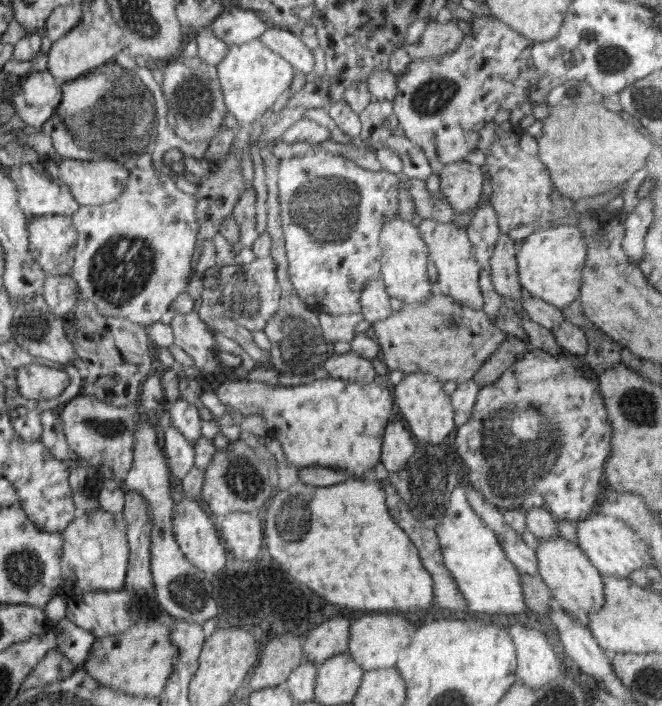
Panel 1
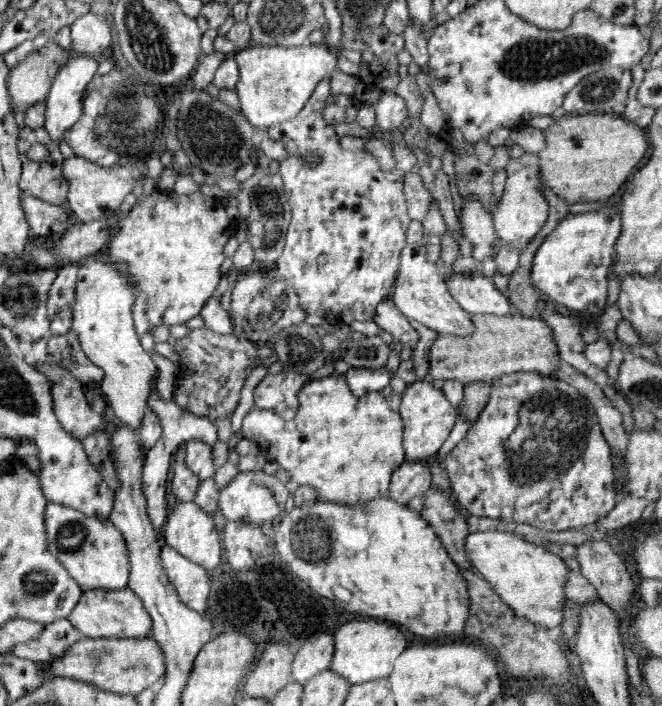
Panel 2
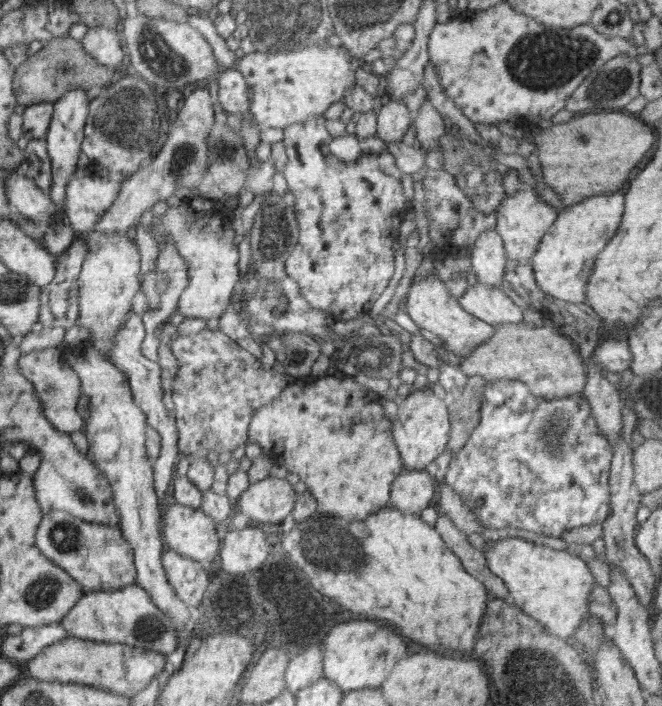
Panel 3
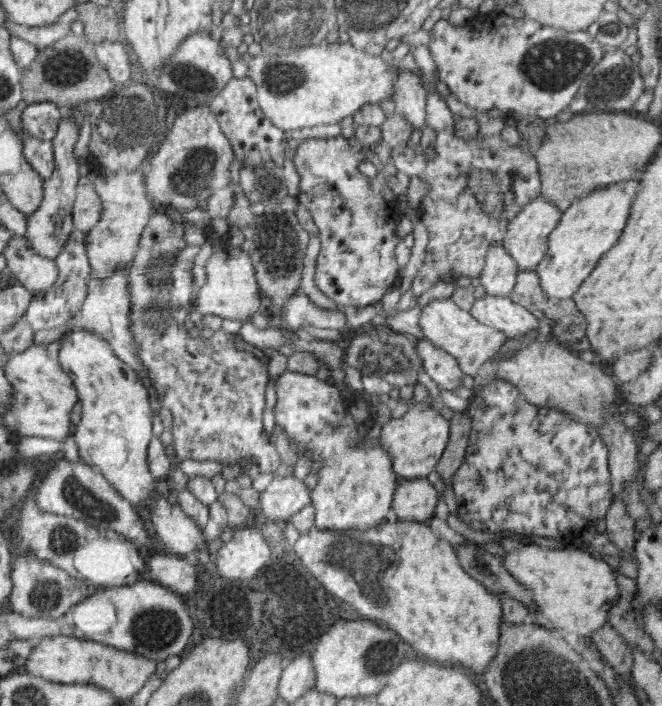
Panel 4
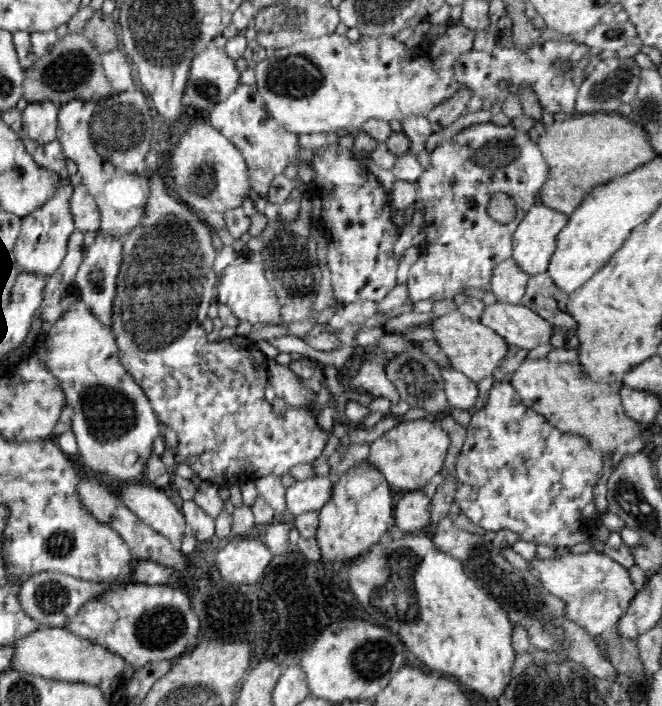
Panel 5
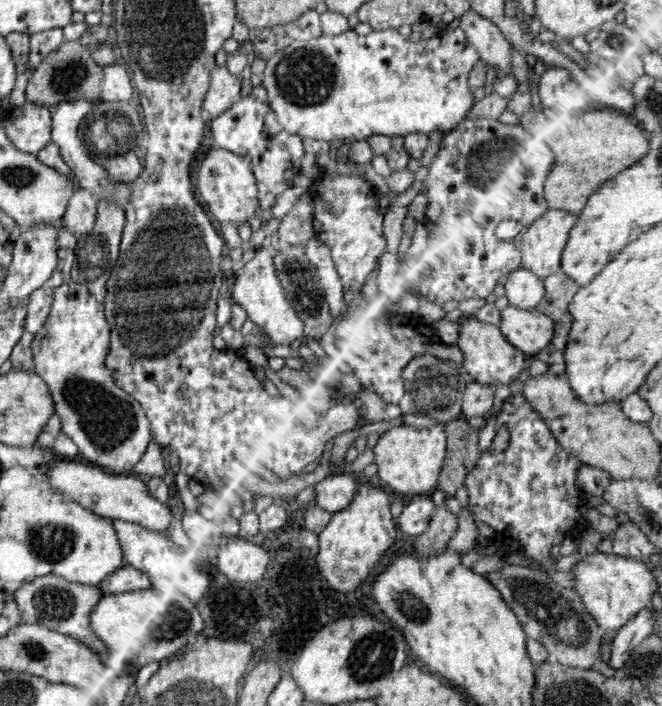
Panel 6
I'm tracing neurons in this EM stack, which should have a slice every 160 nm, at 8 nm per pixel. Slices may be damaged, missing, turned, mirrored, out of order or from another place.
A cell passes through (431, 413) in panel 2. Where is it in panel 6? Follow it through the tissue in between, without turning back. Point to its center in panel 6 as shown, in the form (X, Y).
(409, 460)

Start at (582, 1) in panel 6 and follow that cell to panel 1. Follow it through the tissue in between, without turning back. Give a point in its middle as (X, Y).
(533, 0)

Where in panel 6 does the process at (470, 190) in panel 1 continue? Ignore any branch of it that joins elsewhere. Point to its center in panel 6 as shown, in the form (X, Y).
(525, 289)

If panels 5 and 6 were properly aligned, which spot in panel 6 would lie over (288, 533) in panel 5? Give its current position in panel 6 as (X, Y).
(291, 529)

